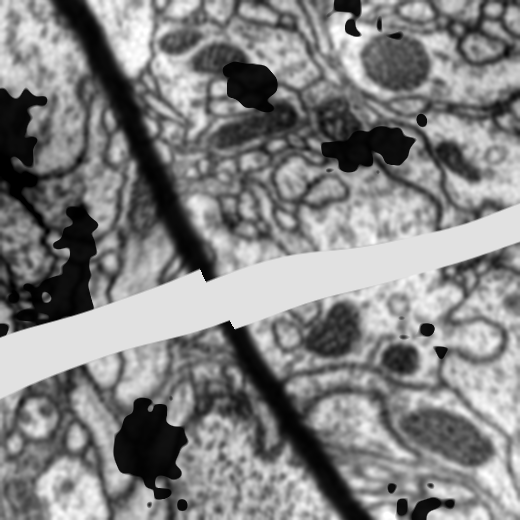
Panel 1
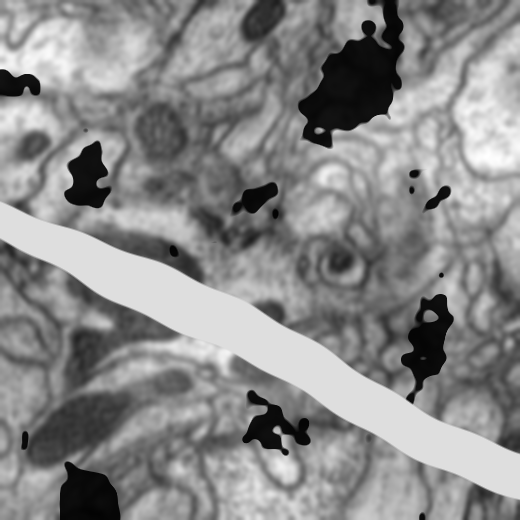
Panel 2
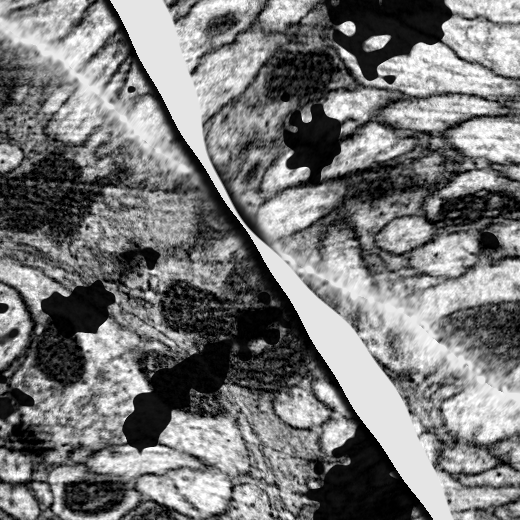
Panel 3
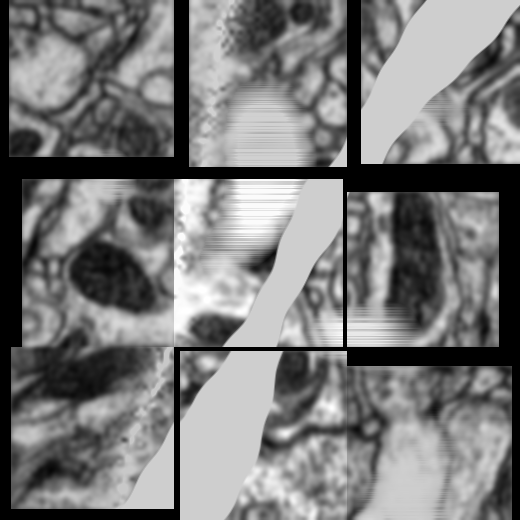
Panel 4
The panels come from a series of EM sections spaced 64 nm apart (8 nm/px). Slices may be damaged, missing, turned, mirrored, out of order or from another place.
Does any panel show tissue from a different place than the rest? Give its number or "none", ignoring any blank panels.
3

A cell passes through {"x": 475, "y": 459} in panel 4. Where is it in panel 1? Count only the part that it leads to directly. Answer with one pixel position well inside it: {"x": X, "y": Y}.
{"x": 72, "y": 515}

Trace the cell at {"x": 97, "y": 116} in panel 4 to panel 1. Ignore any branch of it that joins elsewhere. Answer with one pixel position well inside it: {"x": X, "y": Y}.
{"x": 409, "y": 107}

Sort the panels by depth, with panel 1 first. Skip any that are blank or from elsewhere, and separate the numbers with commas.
1, 2, 4

